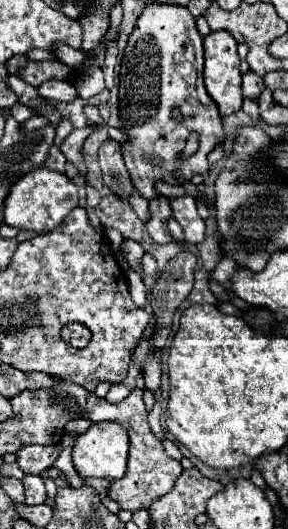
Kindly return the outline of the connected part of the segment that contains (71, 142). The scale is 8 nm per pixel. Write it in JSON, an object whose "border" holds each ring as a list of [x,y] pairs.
{"border":[[[96,125],[86,126],[82,129],[75,129],[71,132],[71,136],[63,142],[61,146],[61,152],[65,154],[65,158],[77,166],[77,172],[79,176],[87,178],[85,174],[85,160],[83,160],[83,152],[81,152],[81,146],[83,146],[83,140],[85,136],[89,136],[93,130],[95,130]]]}

